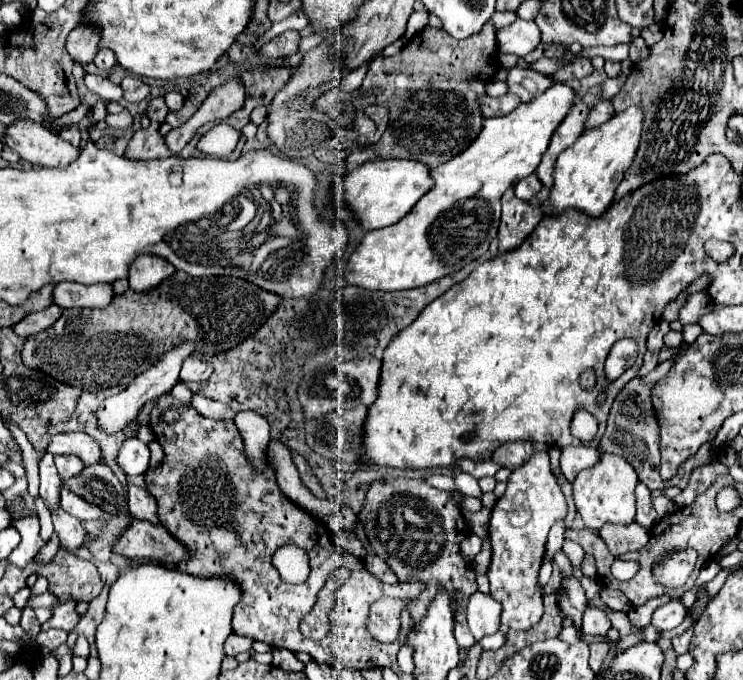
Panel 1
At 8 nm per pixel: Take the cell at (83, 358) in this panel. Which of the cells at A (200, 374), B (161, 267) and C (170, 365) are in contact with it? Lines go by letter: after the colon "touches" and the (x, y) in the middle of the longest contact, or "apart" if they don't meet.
A: touches (199, 358)
B: touches (155, 287)
C: touches (162, 356)

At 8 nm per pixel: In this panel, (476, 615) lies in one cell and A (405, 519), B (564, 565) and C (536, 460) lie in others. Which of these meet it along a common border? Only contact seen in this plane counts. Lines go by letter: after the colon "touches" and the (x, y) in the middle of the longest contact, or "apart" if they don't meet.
A: touches (470, 597)
B: apart
C: touches (500, 606)

